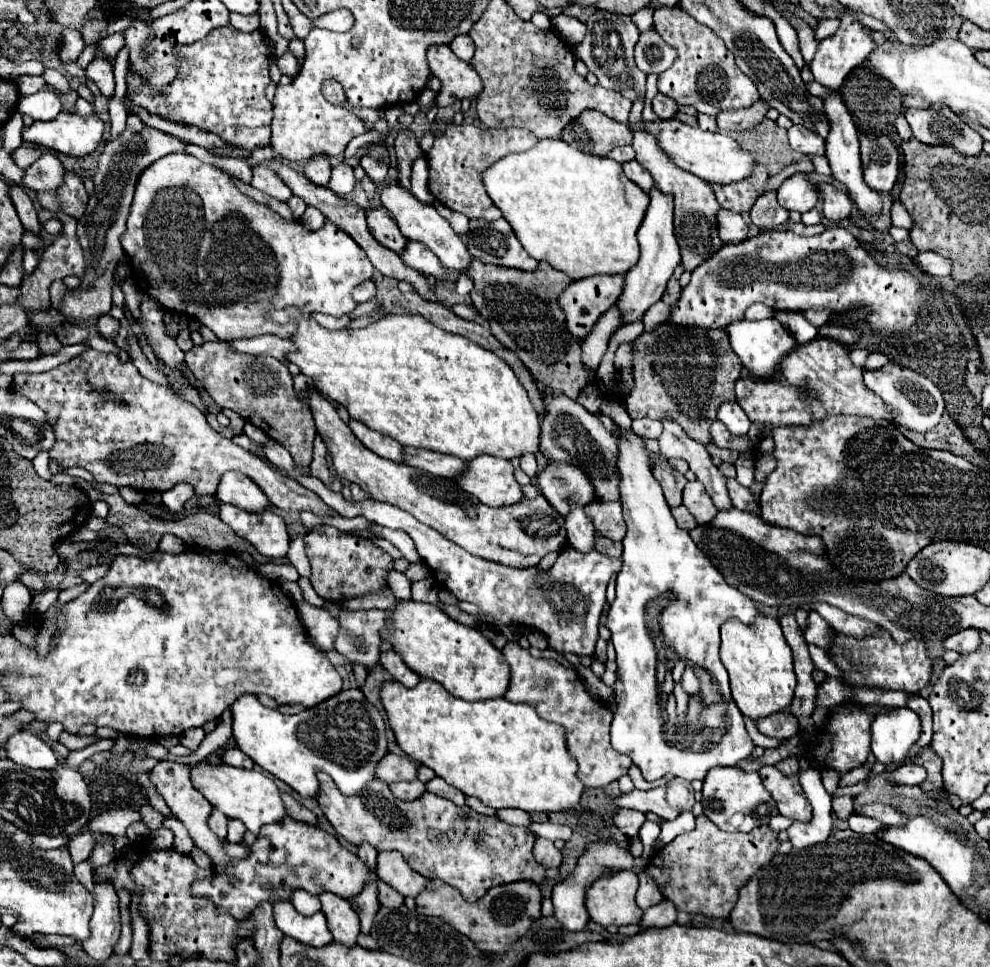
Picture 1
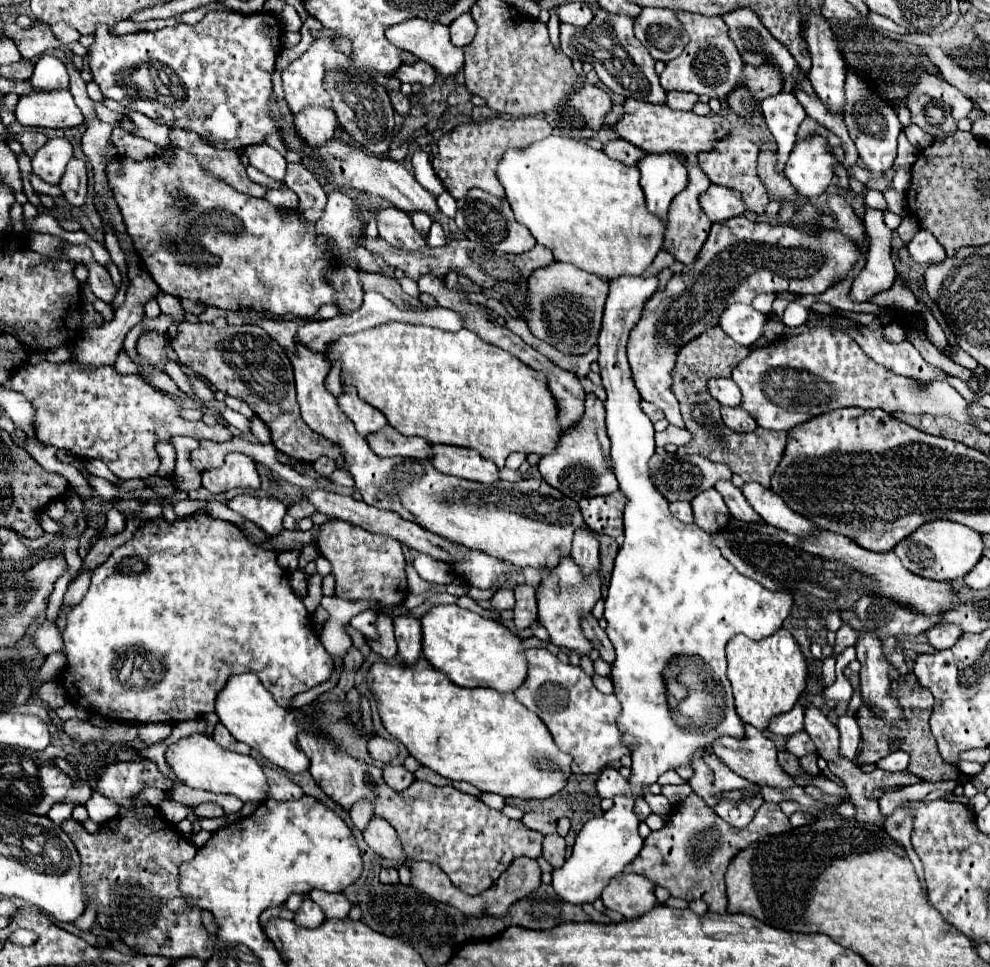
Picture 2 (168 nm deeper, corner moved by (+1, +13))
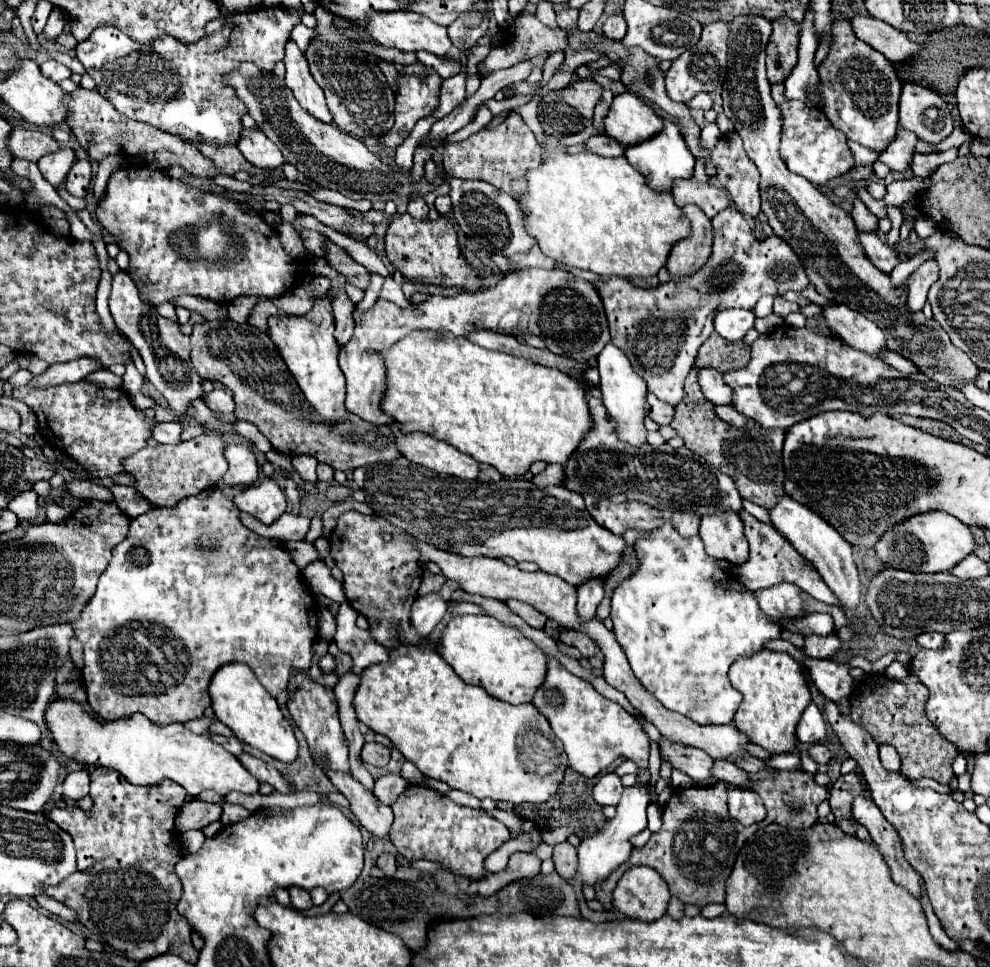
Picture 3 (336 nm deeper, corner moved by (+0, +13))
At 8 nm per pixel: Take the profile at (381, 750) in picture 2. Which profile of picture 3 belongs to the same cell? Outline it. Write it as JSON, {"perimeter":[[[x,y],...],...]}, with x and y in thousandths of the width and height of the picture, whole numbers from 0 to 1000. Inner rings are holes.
{"perimeter":[[[369,768],[367,770],[365,785],[379,793],[389,793],[393,789],[393,783],[395,783],[395,777],[385,768]]]}

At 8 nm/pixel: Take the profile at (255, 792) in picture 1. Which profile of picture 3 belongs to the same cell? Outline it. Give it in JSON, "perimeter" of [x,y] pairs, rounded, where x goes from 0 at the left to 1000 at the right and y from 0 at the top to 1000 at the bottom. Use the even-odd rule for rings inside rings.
{"perimeter":[[[72,723],[54,725],[45,737],[45,746],[56,762],[58,772],[66,781],[84,791],[114,793],[136,812],[155,812],[163,806],[173,806],[187,814],[187,818],[195,824],[207,816],[215,816],[223,822],[229,822],[231,818],[262,818],[262,808],[249,799],[237,781],[215,768],[211,760],[197,760],[183,748],[163,752],[138,737],[130,744],[100,750],[90,737],[82,733],[80,727]]]}

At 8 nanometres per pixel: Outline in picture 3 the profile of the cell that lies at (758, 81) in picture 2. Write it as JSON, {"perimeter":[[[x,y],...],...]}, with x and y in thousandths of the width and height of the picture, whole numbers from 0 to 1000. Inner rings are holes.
{"perimeter":[[[795,20],[781,24],[781,34],[775,47],[775,82],[779,88],[791,86],[805,67],[807,26]]]}

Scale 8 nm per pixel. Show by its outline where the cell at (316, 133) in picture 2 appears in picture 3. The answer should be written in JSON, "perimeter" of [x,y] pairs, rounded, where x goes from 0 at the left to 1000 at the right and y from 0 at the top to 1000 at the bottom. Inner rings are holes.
{"perimeter":[[[292,42],[288,47],[288,61],[286,61],[286,65],[290,69],[288,86],[296,94],[298,102],[302,104],[302,109],[312,119],[316,119],[320,125],[336,127],[334,115],[330,113],[330,107],[328,107],[328,98],[326,98],[324,90],[318,86],[318,82],[314,80],[308,57],[302,53],[302,49],[296,42]]]}

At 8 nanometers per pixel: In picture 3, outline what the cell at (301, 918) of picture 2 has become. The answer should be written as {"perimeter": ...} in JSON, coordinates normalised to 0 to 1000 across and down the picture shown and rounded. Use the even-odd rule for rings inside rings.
{"perimeter":[[[294,917],[292,923],[294,923],[296,938],[300,938],[300,940],[312,940],[312,938],[316,938],[316,932],[314,932],[314,928],[312,928],[312,923],[308,919]]]}

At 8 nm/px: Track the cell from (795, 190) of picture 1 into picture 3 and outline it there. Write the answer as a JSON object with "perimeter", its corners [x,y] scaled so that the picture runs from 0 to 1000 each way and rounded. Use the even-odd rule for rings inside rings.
{"perimeter":[[[793,104],[789,109],[791,117],[791,142],[789,160],[799,179],[805,179],[819,187],[821,191],[833,191],[839,183],[854,181],[862,173],[862,160],[856,152],[856,142],[839,129],[833,117],[815,111],[809,104]]]}

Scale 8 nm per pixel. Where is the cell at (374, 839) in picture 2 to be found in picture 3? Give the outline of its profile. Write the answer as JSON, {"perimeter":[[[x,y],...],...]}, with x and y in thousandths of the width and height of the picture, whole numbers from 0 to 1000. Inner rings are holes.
{"perimeter":[[[330,799],[334,810],[351,824],[353,837],[361,845],[361,849],[383,868],[391,868],[395,851],[397,851],[397,839],[391,832],[385,832],[385,828],[371,820],[369,814],[357,806],[355,799]]]}

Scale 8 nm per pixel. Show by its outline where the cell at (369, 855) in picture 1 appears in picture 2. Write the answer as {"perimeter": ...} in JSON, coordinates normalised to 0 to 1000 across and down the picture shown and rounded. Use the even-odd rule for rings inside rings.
{"perimeter":[[[364,826],[356,837],[354,837],[354,845],[356,845],[356,851],[362,855],[362,857],[368,857],[376,845],[376,830],[372,826]]]}

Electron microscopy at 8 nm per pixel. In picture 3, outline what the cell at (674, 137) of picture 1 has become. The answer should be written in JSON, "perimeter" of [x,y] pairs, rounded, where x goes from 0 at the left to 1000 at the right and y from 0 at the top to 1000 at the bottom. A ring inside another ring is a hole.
{"perimeter":[[[629,96],[619,102],[611,121],[613,140],[631,152],[649,148],[670,135],[670,119],[639,96]]]}

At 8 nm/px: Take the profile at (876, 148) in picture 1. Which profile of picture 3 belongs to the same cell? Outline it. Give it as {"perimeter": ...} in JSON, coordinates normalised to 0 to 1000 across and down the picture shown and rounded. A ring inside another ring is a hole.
{"perimeter":[[[845,20],[841,26],[841,49],[837,59],[827,67],[827,98],[821,100],[831,109],[831,117],[849,133],[856,144],[870,148],[882,156],[892,156],[908,131],[906,109],[910,98],[910,84],[900,65],[880,47],[864,38],[856,20]]]}

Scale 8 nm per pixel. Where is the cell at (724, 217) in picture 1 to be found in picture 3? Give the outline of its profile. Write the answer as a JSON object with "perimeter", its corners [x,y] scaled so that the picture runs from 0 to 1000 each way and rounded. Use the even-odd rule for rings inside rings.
{"perimeter":[[[702,185],[682,187],[678,200],[686,214],[690,214],[694,210],[702,210],[712,218],[712,222],[716,226],[720,226],[726,218],[730,218],[738,210],[738,204],[734,204],[732,195],[722,193],[718,189],[706,189]]]}

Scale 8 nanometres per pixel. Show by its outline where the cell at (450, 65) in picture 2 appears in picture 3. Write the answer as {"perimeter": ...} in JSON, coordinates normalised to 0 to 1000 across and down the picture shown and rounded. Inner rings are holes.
{"perimeter":[[[399,11],[399,13],[375,13],[373,26],[369,32],[387,49],[401,49],[405,53],[431,53],[441,59],[452,59],[456,53],[456,40],[452,38],[452,28],[439,26],[433,22],[433,18],[427,18],[417,11]]]}

